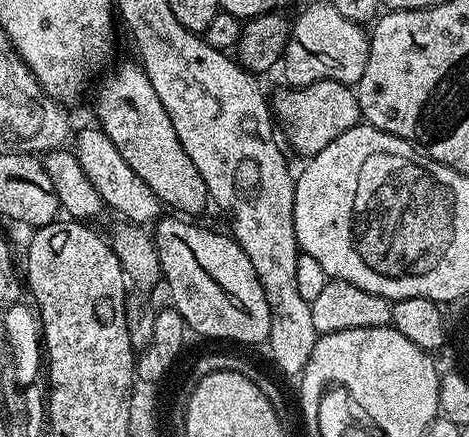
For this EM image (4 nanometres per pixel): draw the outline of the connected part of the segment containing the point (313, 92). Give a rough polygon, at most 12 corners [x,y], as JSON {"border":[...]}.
{"border":[[320,80],[272,97],[302,158],[362,123],[357,93]]}

